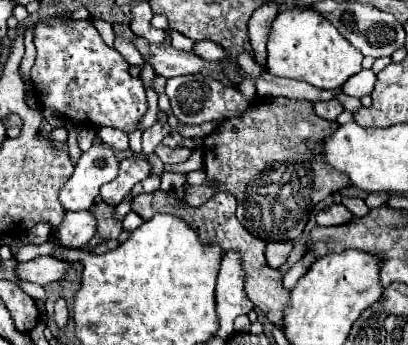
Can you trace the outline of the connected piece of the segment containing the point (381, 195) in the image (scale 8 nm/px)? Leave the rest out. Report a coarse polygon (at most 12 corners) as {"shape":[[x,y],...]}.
{"shape":[[370,193],[365,203],[370,209],[386,204],[390,194]]}

